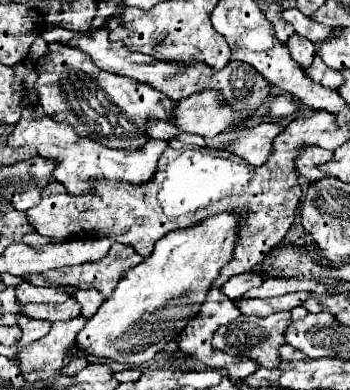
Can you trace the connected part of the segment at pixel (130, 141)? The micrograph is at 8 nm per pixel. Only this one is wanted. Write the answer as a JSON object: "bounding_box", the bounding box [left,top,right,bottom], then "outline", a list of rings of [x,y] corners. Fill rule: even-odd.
{"bounding_box":[36,43,176,151],"outline":[[[62,43],[48,45],[46,55],[36,61],[36,73],[38,103],[44,107],[44,111],[56,121],[72,123],[78,135],[90,137],[106,147],[124,147],[128,151],[138,149],[148,141],[144,135],[144,119],[148,119],[148,115],[156,115],[156,119],[168,119],[168,115],[172,115],[172,107],[176,105],[154,87],[136,79],[108,73],[96,67],[84,51]]]}

